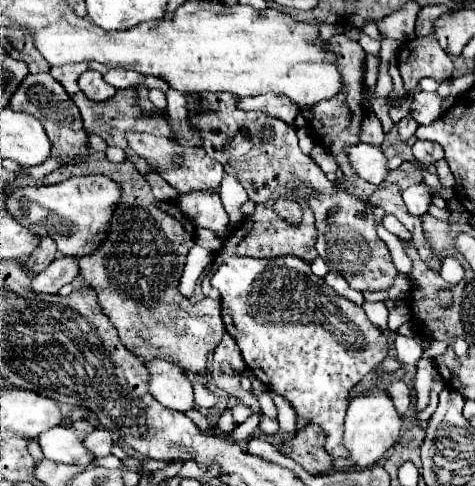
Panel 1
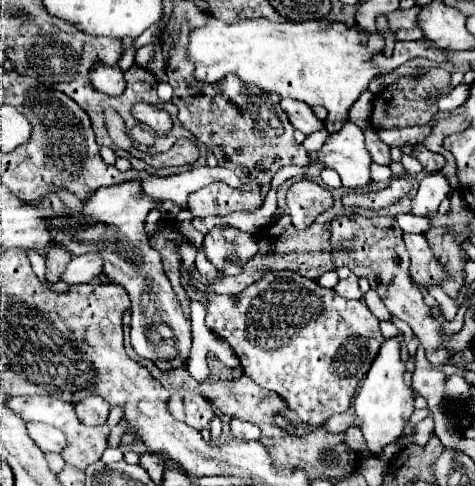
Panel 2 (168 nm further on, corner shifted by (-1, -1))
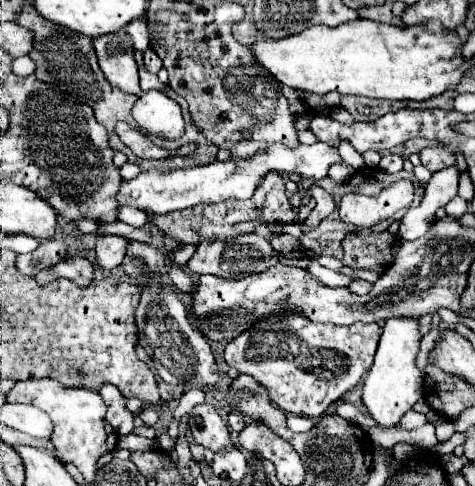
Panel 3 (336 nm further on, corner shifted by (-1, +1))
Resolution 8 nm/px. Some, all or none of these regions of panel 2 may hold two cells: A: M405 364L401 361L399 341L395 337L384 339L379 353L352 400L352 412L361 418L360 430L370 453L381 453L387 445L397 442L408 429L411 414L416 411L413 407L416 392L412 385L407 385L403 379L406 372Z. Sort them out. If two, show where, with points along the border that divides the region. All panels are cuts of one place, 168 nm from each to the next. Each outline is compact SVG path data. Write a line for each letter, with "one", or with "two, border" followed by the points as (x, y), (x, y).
A: one

